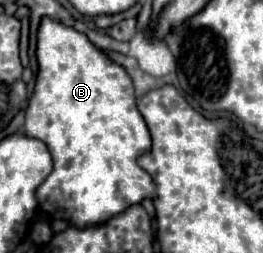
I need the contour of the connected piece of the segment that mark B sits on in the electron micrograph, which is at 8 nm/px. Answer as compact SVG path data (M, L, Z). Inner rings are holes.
M43 18L37 34L37 84L25 112L25 134L47 144L53 158L53 172L37 188L35 196L41 210L57 210L75 228L99 226L109 218L125 212L133 204L141 204L145 198L157 196L153 178L139 168L137 158L151 148L151 136L143 116L135 106L133 84L127 72L115 62L107 62L103 52L97 50L85 34L71 26Z

